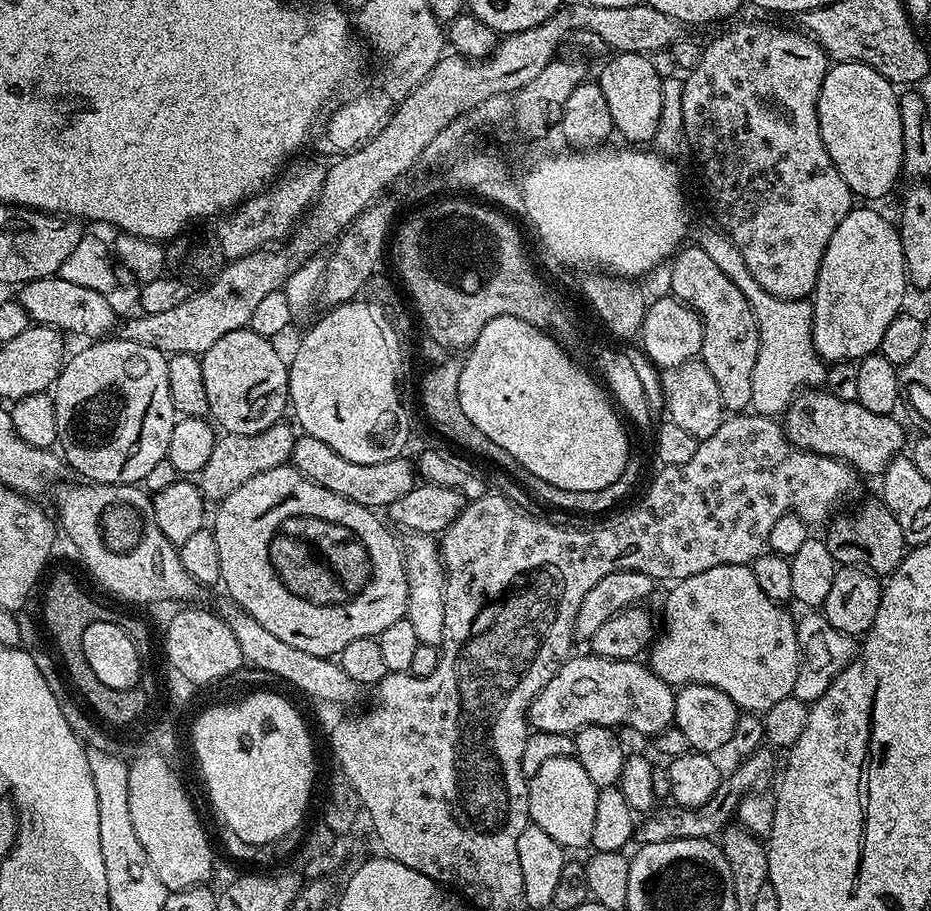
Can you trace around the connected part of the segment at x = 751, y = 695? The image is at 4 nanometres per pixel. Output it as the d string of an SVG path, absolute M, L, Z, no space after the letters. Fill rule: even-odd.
M723 564L722 566L714 566L711 570L702 570L702 574L694 574L685 580L677 580L669 588L672 589L669 590L668 597L664 600L664 629L661 632L659 629L658 635L650 648L650 653L652 652L650 667L654 674L658 674L658 678L662 678L667 684L673 686L683 686L685 684L714 686L726 693L736 703L736 707L740 712L751 712L753 714L762 714L766 710L770 710L770 706L774 706L774 702L782 702L782 698L792 695L800 662L797 621L794 616L792 618L791 614L784 609L787 607L783 603L771 600L762 591L762 586L758 586L749 565Z

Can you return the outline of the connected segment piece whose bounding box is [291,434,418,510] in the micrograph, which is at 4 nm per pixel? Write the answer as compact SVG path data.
M297 435L292 451L291 463L303 476L334 490L334 494L342 494L354 502L373 510L387 510L391 504L396 504L398 498L410 494L410 490L418 482L418 473L411 459L401 454L390 458L386 462L363 464L350 462L350 458L342 458L326 442L318 442L313 436Z

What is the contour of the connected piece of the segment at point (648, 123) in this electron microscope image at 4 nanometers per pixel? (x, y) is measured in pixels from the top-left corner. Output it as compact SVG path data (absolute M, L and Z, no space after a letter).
M617 52L613 60L600 72L598 83L606 94L606 106L610 106L612 127L625 136L632 146L644 146L652 142L662 117L663 79L654 70L651 59L642 52Z

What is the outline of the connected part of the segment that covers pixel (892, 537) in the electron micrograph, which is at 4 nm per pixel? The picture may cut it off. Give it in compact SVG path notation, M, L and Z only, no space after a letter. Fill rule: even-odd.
M883 502L866 504L858 512L852 512L849 516L839 516L837 515L827 525L828 536L823 537L824 545L830 550L837 565L867 568L868 571L875 572L881 578L891 576L906 555L904 535L902 526L898 526L898 518L890 514L890 510Z

